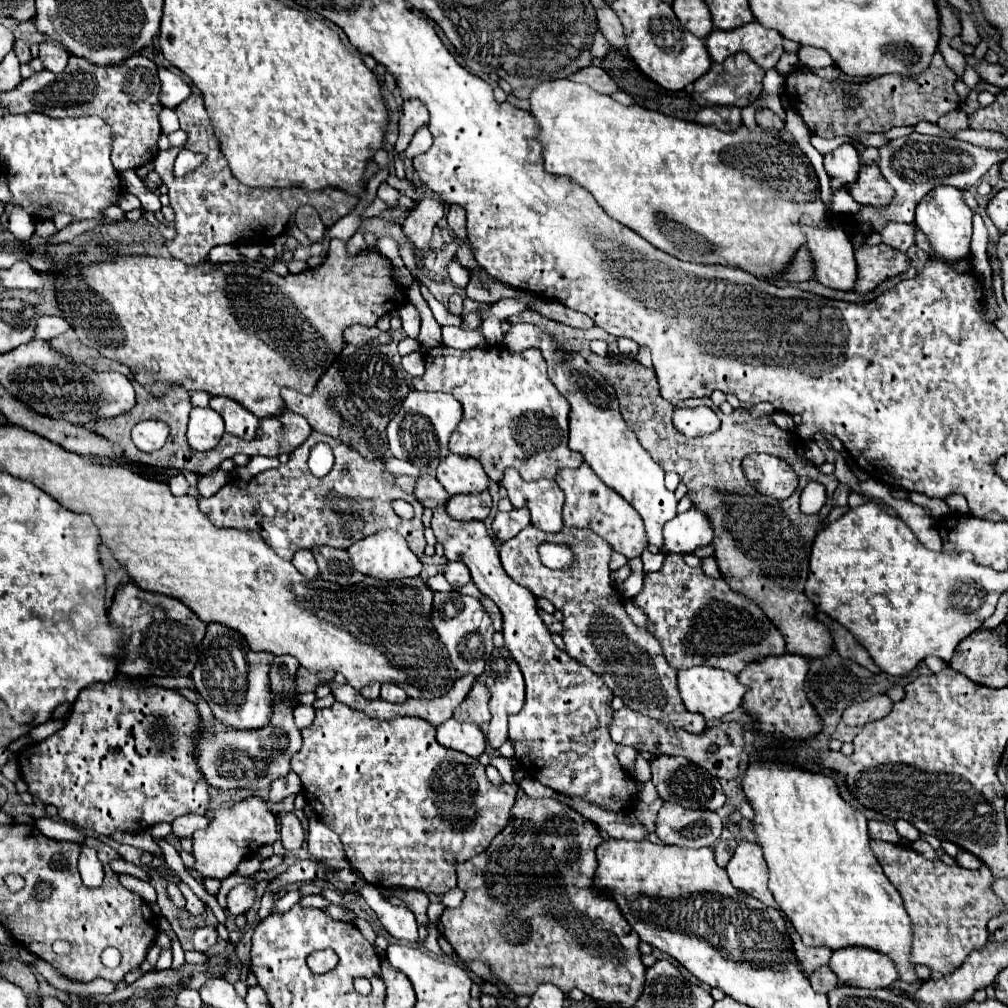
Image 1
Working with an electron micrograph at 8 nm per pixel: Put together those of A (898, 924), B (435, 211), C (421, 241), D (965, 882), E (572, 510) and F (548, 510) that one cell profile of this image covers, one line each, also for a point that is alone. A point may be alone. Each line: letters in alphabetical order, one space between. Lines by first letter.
A
B C
D
E
F

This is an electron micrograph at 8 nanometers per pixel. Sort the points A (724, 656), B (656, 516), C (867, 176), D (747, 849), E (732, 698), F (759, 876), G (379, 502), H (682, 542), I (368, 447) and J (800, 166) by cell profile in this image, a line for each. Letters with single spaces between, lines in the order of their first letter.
A
B
C
D F
E
G
H
I
J

